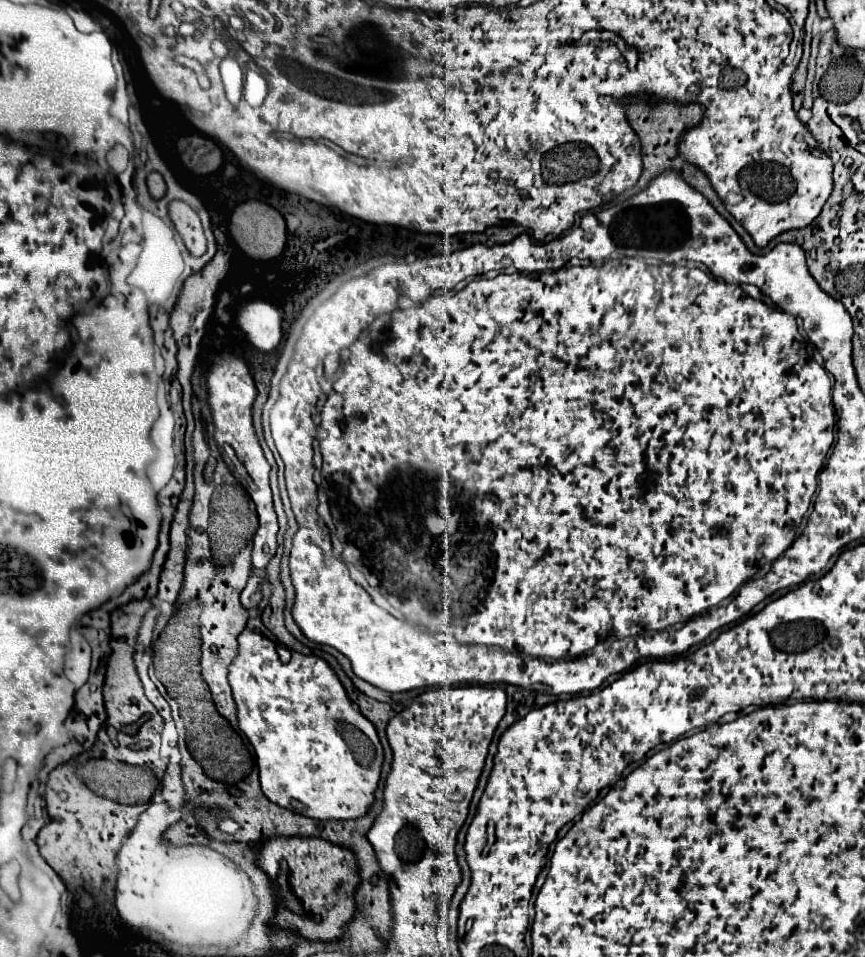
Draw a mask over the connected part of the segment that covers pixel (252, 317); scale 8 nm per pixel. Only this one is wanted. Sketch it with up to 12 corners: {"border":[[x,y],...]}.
{"border":[[267,301],[241,305],[237,325],[259,351],[283,337],[281,313]]}

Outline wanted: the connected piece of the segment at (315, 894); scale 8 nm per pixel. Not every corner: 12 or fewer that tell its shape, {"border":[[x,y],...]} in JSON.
{"border":[[315,837],[269,839],[259,867],[289,869],[315,921],[279,911],[279,927],[331,941],[355,913],[349,849]]}

